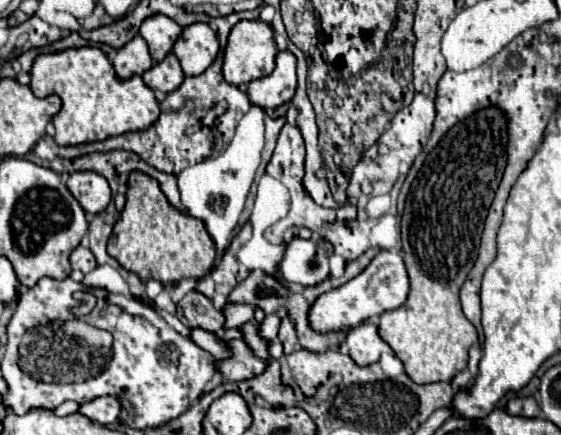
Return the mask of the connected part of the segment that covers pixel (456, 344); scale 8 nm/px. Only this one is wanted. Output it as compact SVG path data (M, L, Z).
M488 106L472 116L464 118L448 130L448 134L436 144L436 148L426 156L422 170L412 182L410 194L406 198L406 208L402 214L402 250L406 250L406 268L410 274L410 294L406 300L408 308L396 308L380 316L378 330L382 338L390 344L394 354L404 362L406 374L416 384L430 382L450 382L468 364L468 350L478 342L478 330L472 322L466 322L462 314L458 292L464 284L474 260L478 256L480 238L484 230L484 220L488 208L494 200L496 188L502 180L504 168L508 164L508 116L498 106Z

